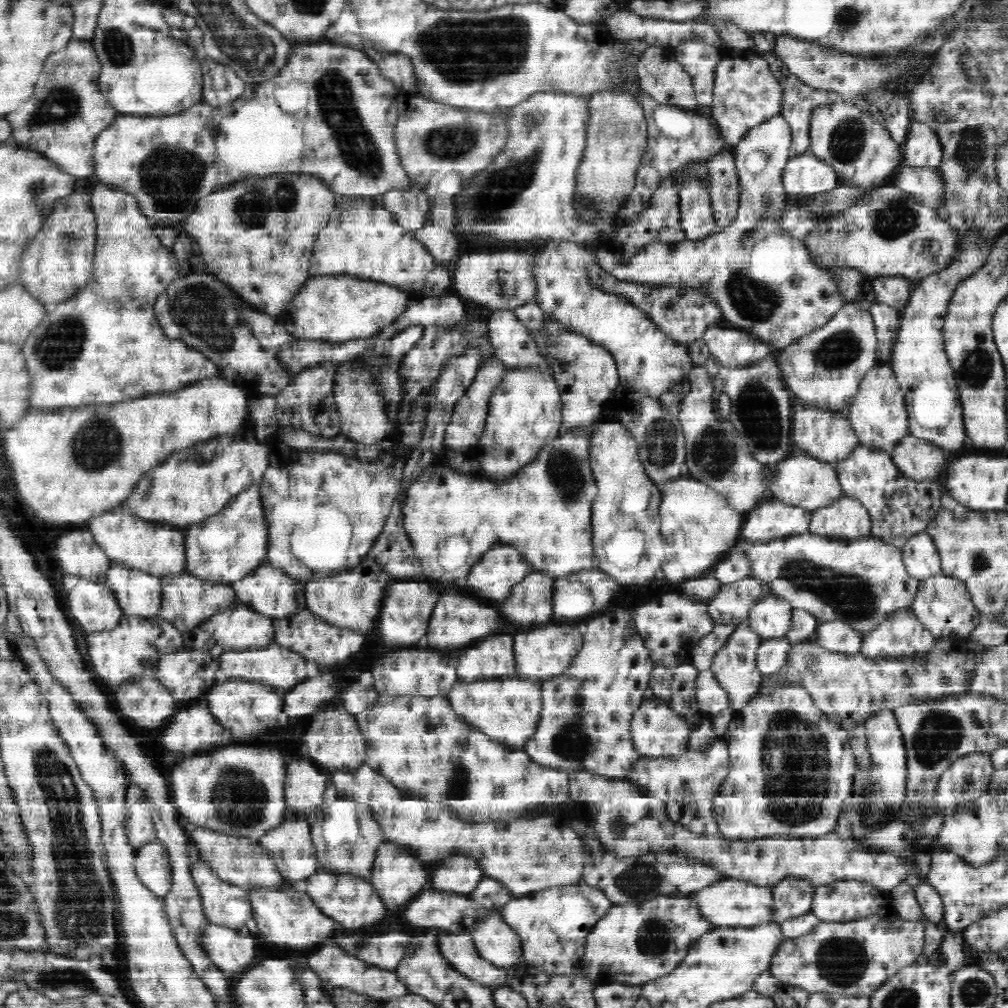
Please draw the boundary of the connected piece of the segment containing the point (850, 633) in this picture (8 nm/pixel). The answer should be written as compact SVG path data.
M824 621L815 630L815 643L830 652L848 656L861 652L863 635L843 621Z

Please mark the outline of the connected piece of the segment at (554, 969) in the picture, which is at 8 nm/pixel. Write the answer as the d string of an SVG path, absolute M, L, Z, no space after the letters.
M583 881L576 884L564 884L552 886L538 892L530 892L524 896L513 897L499 911L504 923L511 926L521 940L522 956L524 961L544 972L559 974L560 976L578 977L584 974L584 950L588 933L594 925L609 912L613 902L607 894L600 888L590 888L591 885Z

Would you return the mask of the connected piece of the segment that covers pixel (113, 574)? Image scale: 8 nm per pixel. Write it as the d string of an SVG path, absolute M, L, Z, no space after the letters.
M112 562L104 584L114 593L127 616L156 616L161 606L161 580L151 573Z

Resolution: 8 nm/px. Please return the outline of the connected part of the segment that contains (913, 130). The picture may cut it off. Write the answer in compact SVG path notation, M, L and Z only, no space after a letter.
M913 121L902 145L903 162L909 167L928 167L935 170L942 160L942 146L936 132L928 125Z

